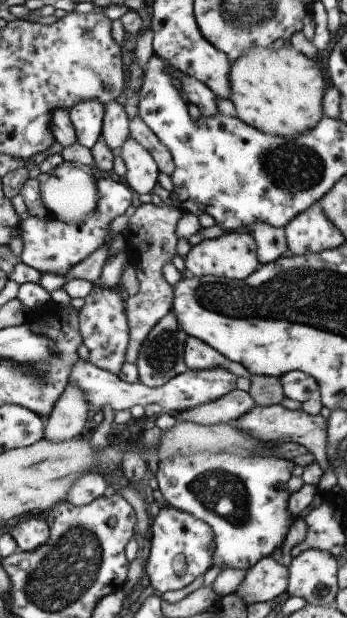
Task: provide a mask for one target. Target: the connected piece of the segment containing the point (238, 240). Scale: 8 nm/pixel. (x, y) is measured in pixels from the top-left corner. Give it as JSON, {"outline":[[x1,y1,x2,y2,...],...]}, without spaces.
{"outline":[[246,230,224,232,218,238,205,239,192,246,185,258,187,272,191,276,217,276,234,280,246,279,261,265,256,253,256,241]]}

